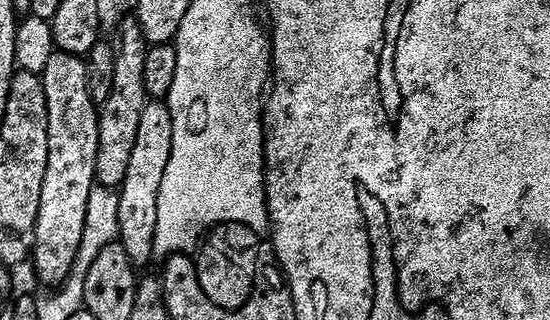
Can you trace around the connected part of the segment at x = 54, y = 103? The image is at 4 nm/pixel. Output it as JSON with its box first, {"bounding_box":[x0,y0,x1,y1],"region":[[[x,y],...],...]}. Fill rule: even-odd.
{"bounding_box":[32,51,98,287],"region":[[[54,51],[41,71],[44,99],[48,107],[48,163],[44,167],[44,187],[40,187],[40,211],[36,215],[36,231],[32,262],[34,273],[46,287],[62,284],[80,247],[80,235],[84,231],[84,211],[88,207],[88,191],[95,185],[94,160],[98,146],[98,109],[90,98],[85,60],[76,53]]]}

